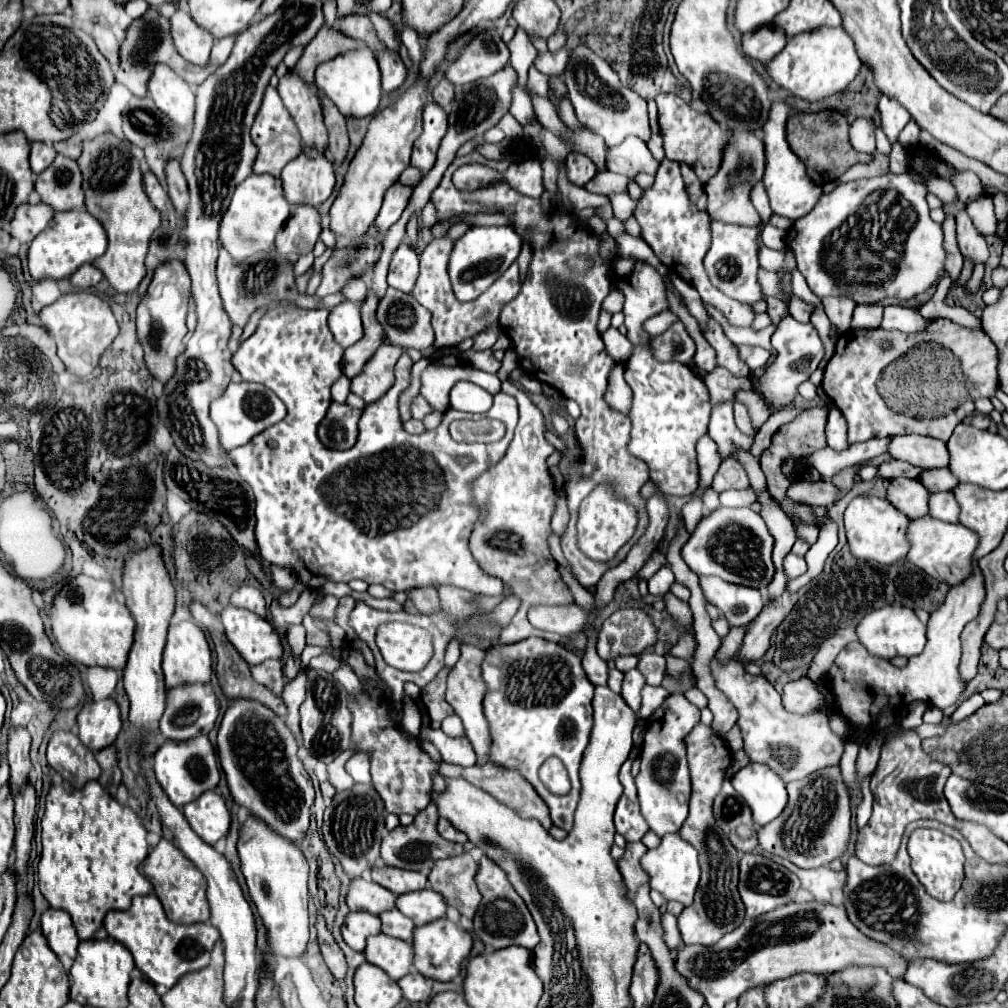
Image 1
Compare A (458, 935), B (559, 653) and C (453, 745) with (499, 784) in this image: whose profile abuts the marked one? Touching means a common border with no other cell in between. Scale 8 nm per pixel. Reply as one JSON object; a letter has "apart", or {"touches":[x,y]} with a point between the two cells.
{"A":"apart","B":{"touches":[530,785]},"C":{"touches":[443,759]}}

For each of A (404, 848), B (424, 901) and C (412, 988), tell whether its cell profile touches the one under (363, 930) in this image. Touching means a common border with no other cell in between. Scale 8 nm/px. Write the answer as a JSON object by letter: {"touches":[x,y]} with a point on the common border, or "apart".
{"A":"apart","B":"apart","C":"apart"}

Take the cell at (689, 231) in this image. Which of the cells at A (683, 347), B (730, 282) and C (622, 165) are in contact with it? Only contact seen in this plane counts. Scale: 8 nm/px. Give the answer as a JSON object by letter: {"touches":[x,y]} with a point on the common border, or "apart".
{"A":"apart","B":{"touches":[707,275]},"C":{"touches":[657,169]}}

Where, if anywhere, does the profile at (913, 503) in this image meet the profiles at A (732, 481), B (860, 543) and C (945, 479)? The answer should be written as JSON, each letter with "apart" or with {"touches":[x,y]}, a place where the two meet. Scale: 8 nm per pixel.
{"A":"apart","B":{"touches":[898,509]},"C":{"touches":[923,486]}}

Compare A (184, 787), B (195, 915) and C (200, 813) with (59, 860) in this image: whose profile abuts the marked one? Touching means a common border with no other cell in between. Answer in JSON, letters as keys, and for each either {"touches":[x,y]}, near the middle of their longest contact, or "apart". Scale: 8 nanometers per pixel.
{"A":"apart","B":{"touches":[140,872]},"C":"apart"}

